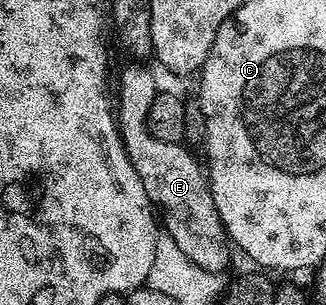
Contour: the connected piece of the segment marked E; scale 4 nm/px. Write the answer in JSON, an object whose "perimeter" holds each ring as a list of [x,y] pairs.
{"perimeter":[[[135,62],[119,78],[117,96],[117,127],[123,137],[123,149],[133,162],[152,205],[161,213],[161,224],[169,235],[170,243],[177,246],[201,270],[223,274],[231,264],[233,245],[227,227],[221,222],[215,199],[211,193],[208,173],[195,161],[190,147],[157,138],[147,128],[149,106],[157,94],[155,76],[143,65]]]}

